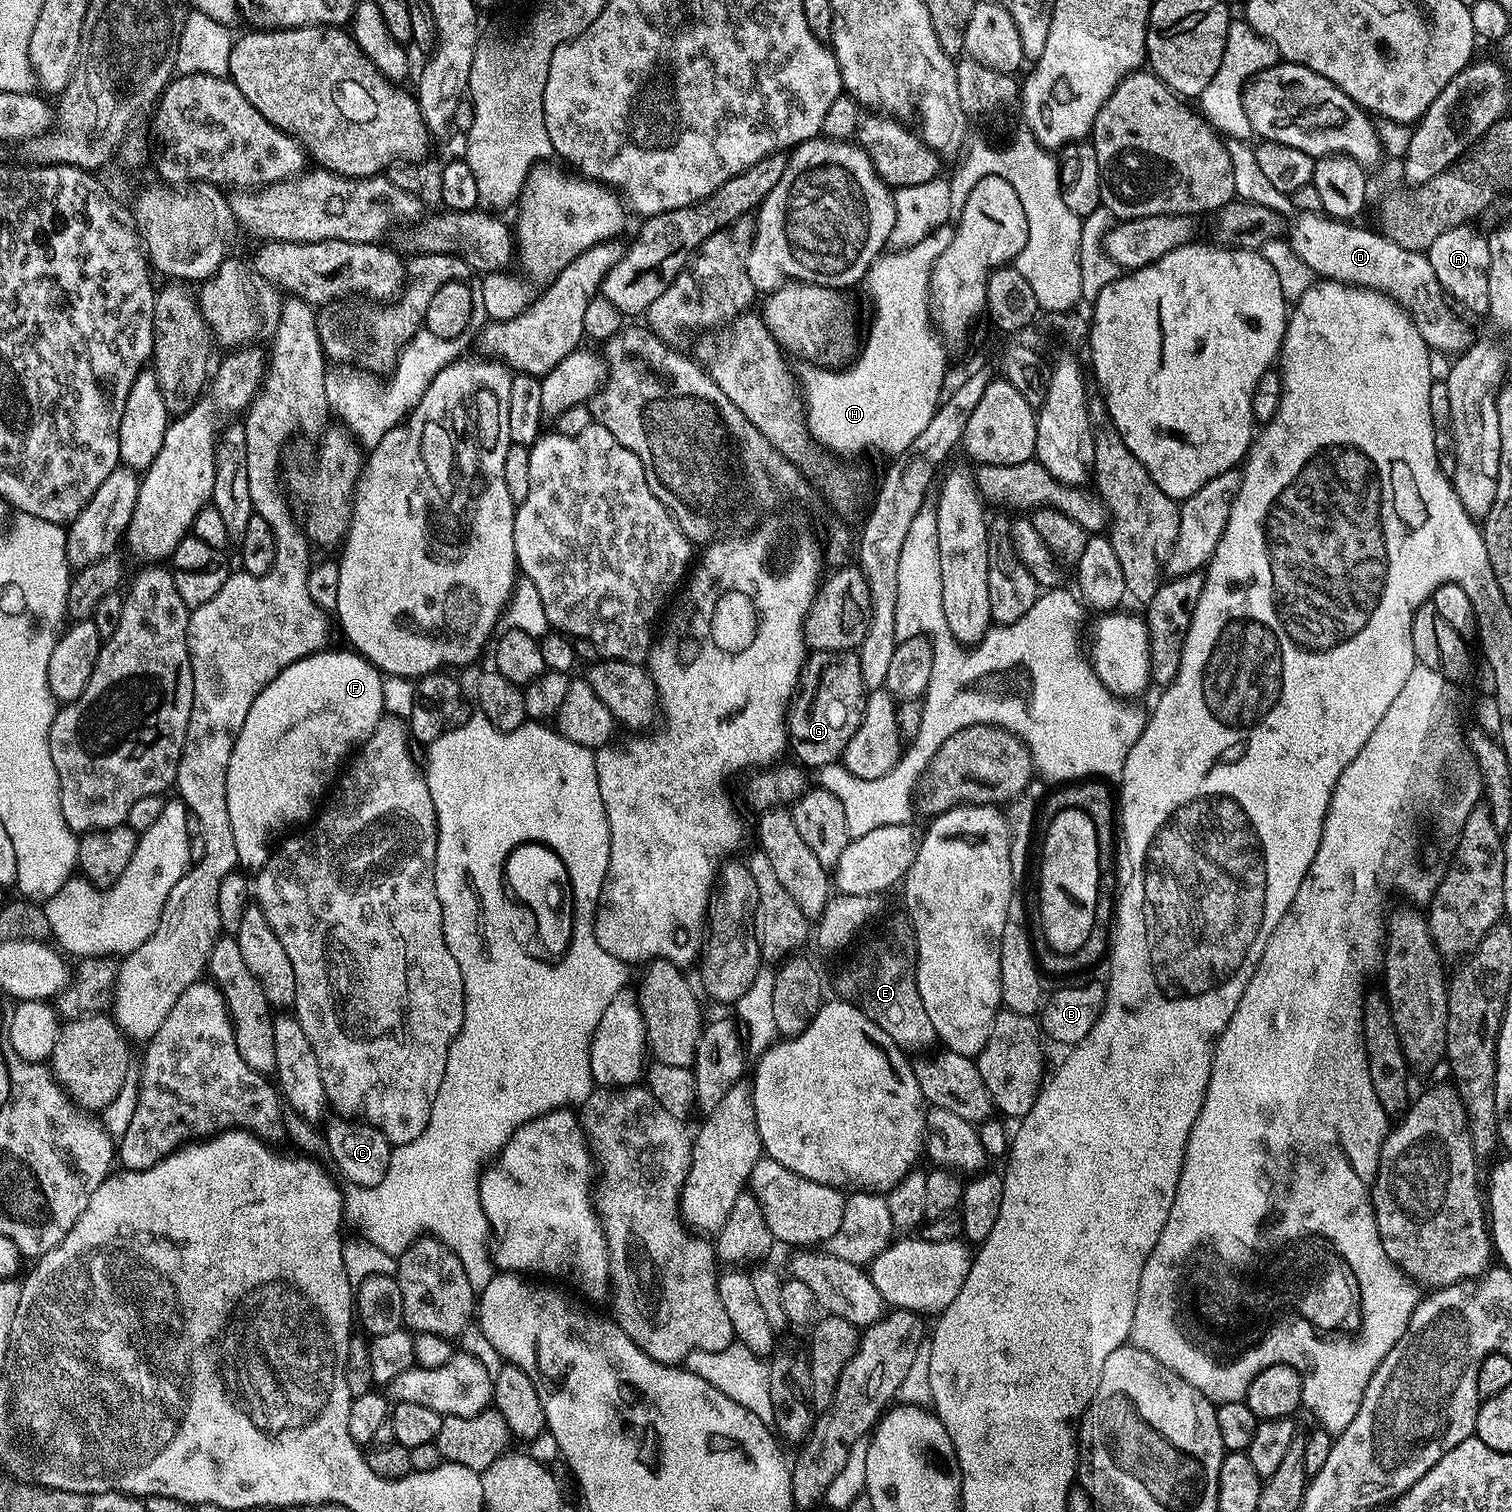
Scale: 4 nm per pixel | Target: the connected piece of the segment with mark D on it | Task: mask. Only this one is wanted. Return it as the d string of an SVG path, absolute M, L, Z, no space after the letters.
M1301 212L1296 218L1290 224L1292 249L1317 277L1387 292L1407 309L1429 349L1459 354L1469 347L1468 328L1455 312L1425 253L1404 250L1379 231L1355 228L1355 223L1333 220L1327 214Z

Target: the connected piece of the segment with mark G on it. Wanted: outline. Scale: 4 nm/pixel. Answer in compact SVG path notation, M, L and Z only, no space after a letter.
M813 651L805 659L798 691L786 717L790 752L797 756L793 757L808 770L837 763L862 722L865 699L862 666L855 651Z

